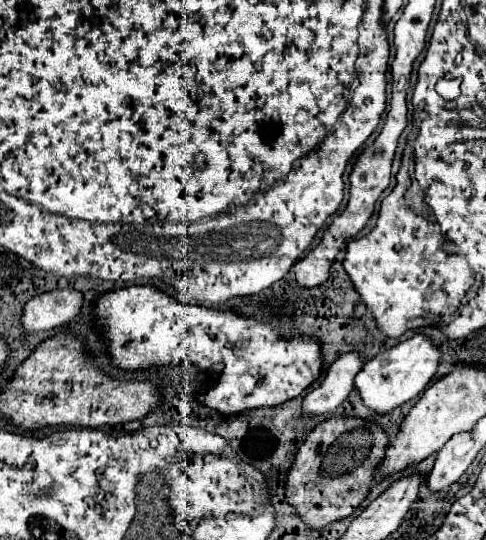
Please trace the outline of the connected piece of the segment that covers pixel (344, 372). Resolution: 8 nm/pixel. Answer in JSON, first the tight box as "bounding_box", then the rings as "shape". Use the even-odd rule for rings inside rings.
{"bounding_box":[302,351,366,417],"shape":[[[354,351],[342,353],[326,371],[324,381],[312,389],[302,403],[304,417],[334,413],[338,405],[354,391],[354,377],[366,359]]]}

